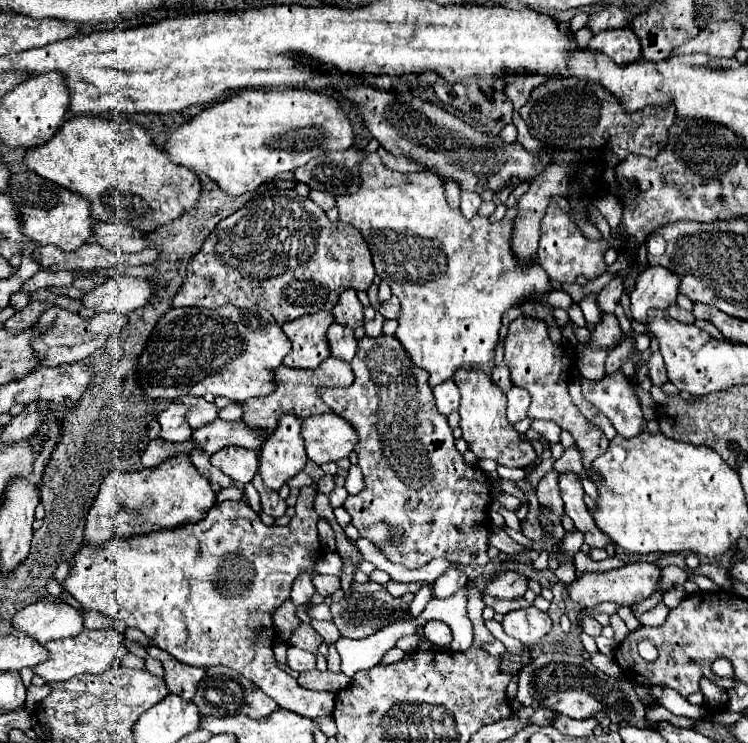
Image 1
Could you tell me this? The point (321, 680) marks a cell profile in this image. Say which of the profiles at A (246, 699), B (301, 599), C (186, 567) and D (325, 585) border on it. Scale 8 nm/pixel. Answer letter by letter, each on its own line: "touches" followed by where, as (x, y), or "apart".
A: apart
B: apart
C: touches (309, 688)
D: apart

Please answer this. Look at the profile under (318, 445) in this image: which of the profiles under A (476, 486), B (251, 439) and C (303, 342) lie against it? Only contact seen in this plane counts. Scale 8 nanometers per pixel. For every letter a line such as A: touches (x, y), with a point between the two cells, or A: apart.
A: touches (351, 425)
B: apart
C: apart

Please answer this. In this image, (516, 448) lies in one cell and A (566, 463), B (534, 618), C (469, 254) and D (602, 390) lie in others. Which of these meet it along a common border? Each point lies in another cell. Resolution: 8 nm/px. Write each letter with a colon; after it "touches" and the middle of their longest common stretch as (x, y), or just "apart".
A: apart
B: apart
C: touches (461, 367)
D: apart

